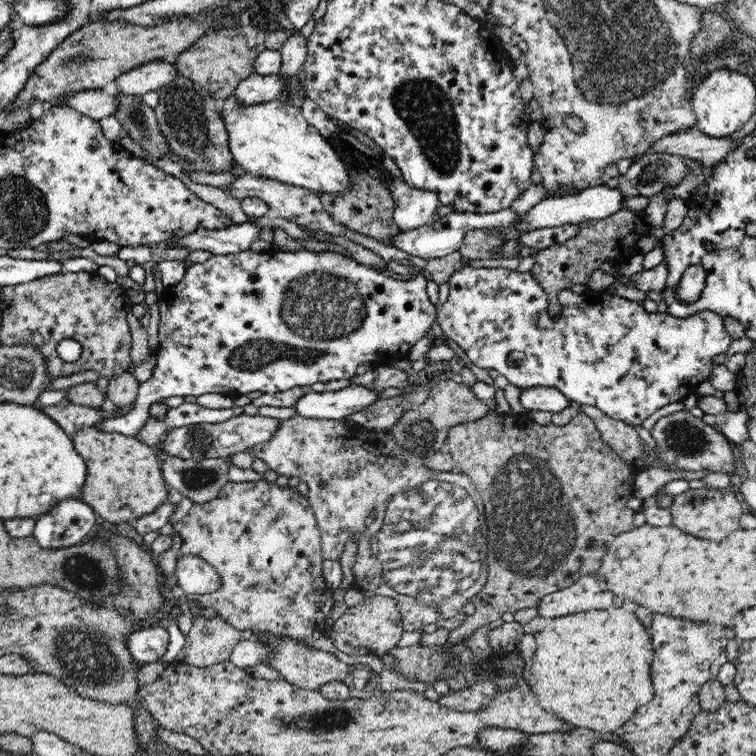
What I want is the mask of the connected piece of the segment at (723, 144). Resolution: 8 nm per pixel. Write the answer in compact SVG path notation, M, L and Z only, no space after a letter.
M699 129L686 130L660 138L651 145L649 152L667 152L702 160L704 166L712 166L723 161L743 138L714 138L703 134Z

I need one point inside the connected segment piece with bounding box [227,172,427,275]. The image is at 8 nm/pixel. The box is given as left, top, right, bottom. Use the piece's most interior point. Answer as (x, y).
(305, 208)

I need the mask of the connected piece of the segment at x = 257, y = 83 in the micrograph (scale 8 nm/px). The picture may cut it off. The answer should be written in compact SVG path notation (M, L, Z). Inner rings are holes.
M253 73L235 89L233 96L244 106L266 101L278 101L285 90L285 82L276 76L259 76Z

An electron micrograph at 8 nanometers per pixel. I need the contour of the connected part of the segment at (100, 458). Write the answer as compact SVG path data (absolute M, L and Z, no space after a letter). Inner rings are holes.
M96 427L82 428L72 439L87 466L82 500L104 520L114 524L133 522L141 516L152 514L167 502L168 486L163 479L163 454L159 449L145 445L137 436L102 433Z

